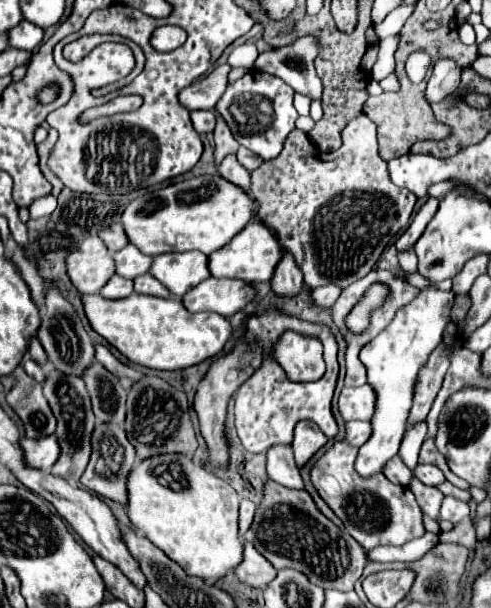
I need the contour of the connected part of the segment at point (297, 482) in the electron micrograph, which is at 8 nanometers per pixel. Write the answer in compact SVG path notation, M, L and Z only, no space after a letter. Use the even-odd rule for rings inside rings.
M290 446L270 448L266 470L274 482L278 482L286 488L302 488L304 490L304 482L302 482L298 466L294 464L294 454L292 454Z

